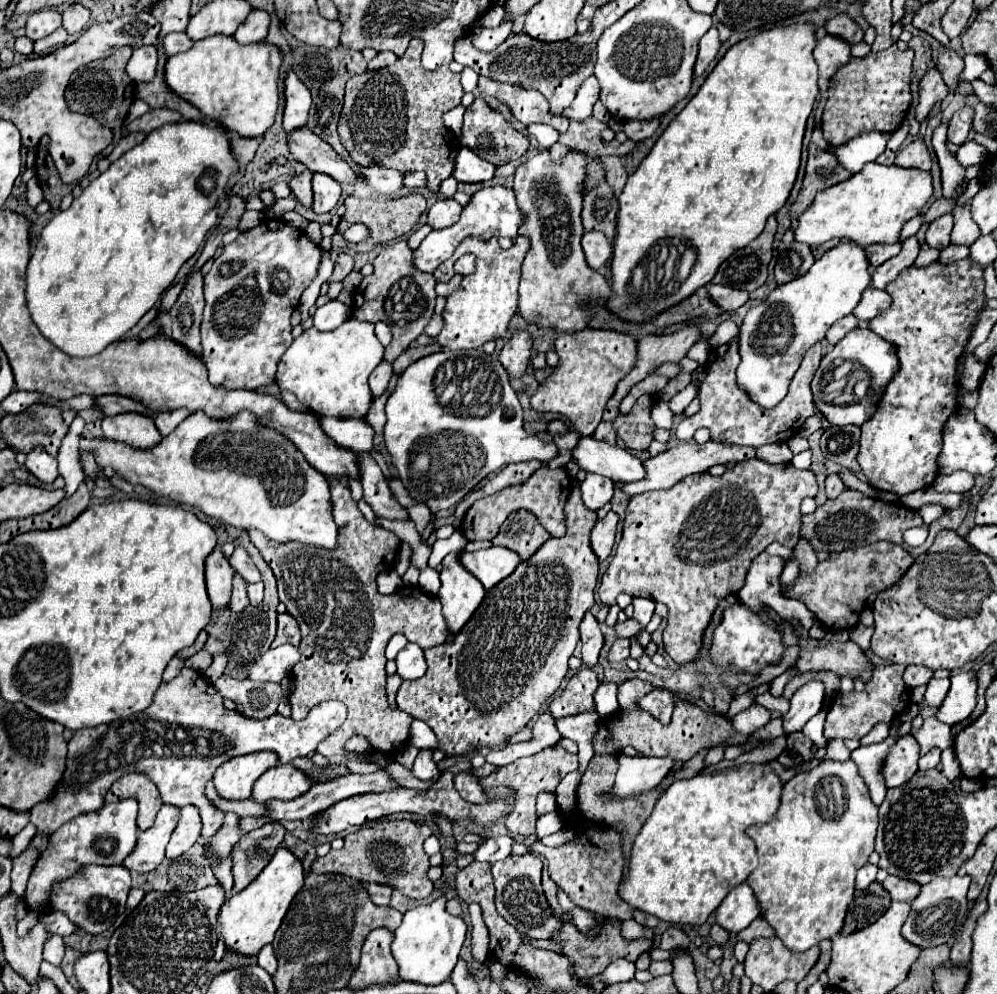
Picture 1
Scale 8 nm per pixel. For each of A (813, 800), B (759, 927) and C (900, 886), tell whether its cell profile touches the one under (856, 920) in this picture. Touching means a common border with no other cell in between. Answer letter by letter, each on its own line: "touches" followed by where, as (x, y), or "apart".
A: touches (846, 911)
B: apart
C: touches (886, 890)

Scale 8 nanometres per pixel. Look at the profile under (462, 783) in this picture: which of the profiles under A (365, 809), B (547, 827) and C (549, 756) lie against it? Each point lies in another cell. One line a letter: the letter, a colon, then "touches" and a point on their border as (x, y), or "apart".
A: touches (463, 798)
B: apart
C: touches (481, 785)

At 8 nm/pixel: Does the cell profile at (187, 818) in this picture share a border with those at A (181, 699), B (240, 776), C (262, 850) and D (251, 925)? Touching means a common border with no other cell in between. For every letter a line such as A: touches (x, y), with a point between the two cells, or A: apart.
A: touches (198, 813)
B: apart
C: apart
D: apart

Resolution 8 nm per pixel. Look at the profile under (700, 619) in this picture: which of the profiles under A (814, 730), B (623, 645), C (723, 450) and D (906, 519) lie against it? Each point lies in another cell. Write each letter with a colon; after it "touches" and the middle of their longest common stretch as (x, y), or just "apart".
A: apart
B: apart
C: touches (672, 486)
D: touches (800, 525)

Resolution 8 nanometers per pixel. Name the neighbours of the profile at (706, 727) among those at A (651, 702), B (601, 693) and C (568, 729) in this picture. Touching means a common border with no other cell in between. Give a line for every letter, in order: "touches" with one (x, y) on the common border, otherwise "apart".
A: touches (654, 716)
B: touches (616, 696)
C: touches (594, 734)

